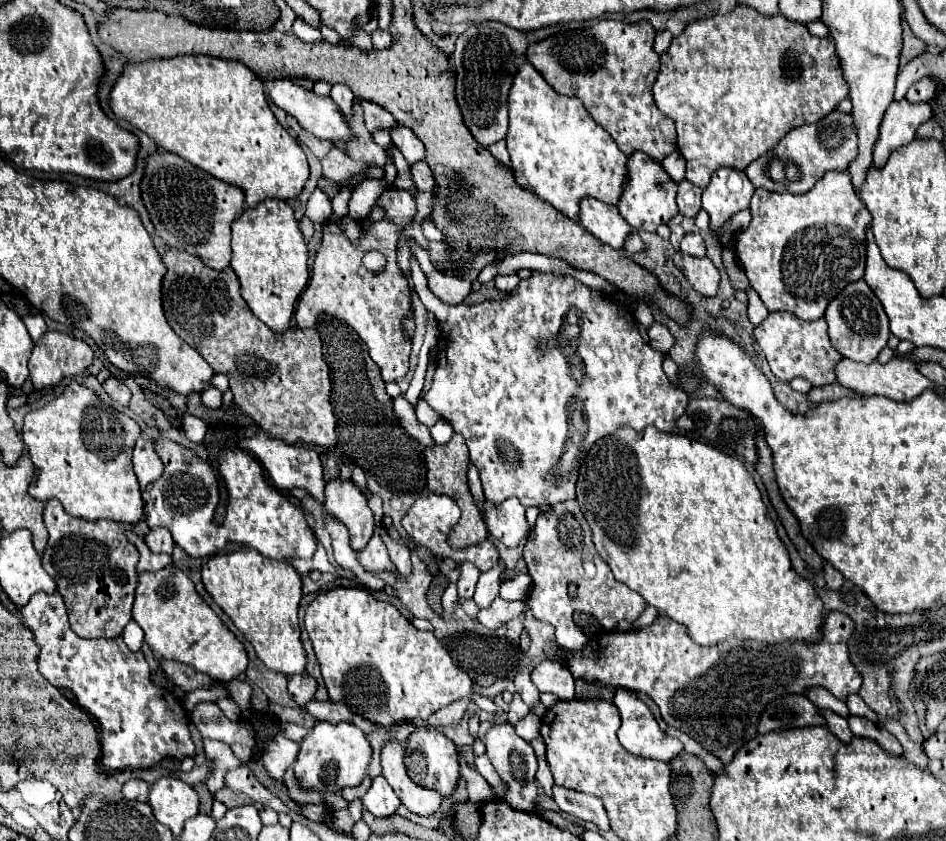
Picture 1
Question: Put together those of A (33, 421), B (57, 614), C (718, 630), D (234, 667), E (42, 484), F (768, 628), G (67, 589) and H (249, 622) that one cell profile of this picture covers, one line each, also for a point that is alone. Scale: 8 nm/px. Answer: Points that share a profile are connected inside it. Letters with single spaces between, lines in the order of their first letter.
A E
B
C F
D
G
H

